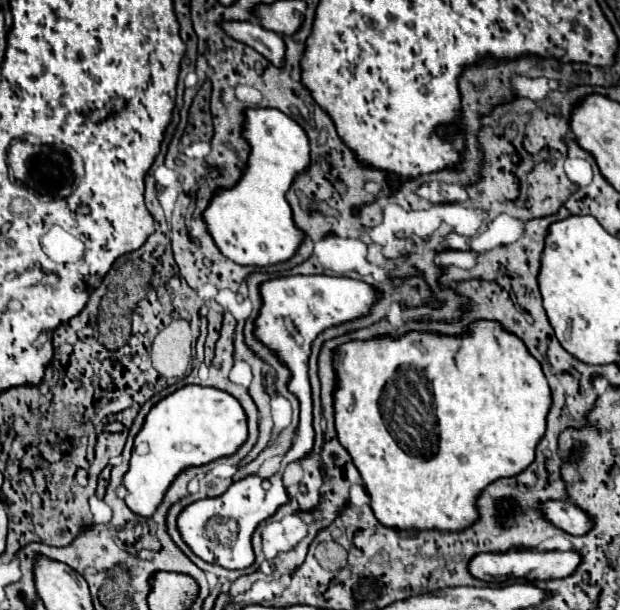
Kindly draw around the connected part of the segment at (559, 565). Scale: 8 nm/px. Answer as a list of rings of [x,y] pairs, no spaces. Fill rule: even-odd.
[[[504,551],[504,553],[480,553],[470,561],[470,573],[488,583],[500,583],[510,577],[534,579],[558,579],[568,577],[582,563],[578,551]]]

